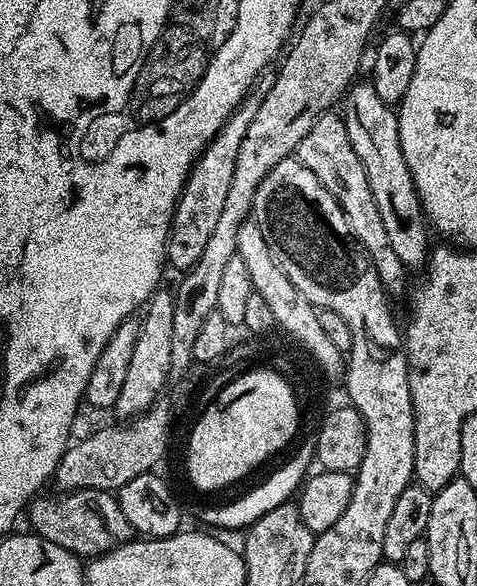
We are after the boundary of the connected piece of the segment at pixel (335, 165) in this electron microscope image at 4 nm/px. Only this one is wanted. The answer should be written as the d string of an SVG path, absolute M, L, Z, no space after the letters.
M328 113L320 117L313 125L313 129L309 129L309 133L305 133L297 152L297 158L301 161L301 165L305 165L305 169L309 169L309 173L313 173L317 177L317 181L321 181L321 185L325 185L325 189L329 189L329 193L337 201L337 205L341 205L341 209L349 221L349 229L357 237L359 244L366 249L368 257L375 262L377 277L381 277L383 290L392 296L401 294L403 286L407 283L409 271L403 266L401 257L397 257L397 253L393 253L393 245L389 242L385 224L381 221L377 201L373 201L373 189L369 189L369 177L365 177L365 165L361 165L357 153L353 153L353 145L349 141L349 133L343 124L342 114Z

